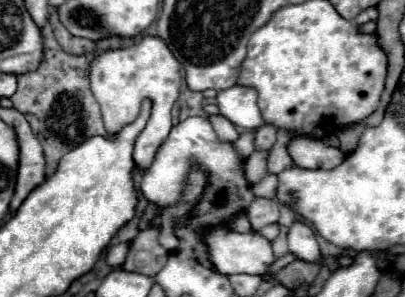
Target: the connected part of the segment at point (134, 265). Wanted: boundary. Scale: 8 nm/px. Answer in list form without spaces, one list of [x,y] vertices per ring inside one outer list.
[[[158,226],[144,228],[132,240],[130,252],[122,268],[128,272],[140,272],[146,276],[158,274],[170,256],[170,252],[158,244],[158,234],[160,234]]]

